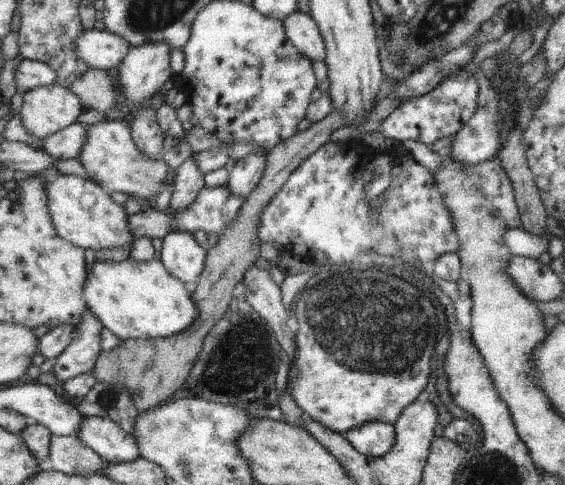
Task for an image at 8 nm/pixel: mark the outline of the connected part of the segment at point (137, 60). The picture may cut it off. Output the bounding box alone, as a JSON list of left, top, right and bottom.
[117,42,173,110]

